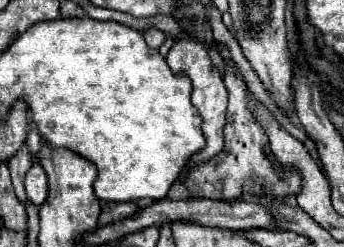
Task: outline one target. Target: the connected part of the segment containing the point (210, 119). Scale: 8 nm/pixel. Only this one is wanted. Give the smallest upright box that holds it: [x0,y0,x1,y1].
[166,36,228,170]

